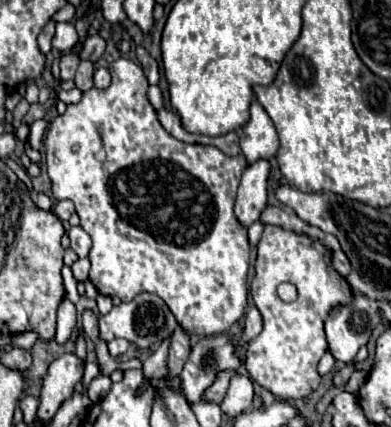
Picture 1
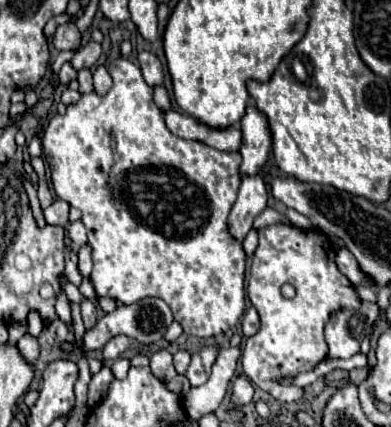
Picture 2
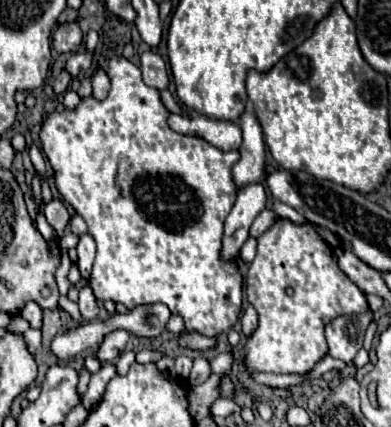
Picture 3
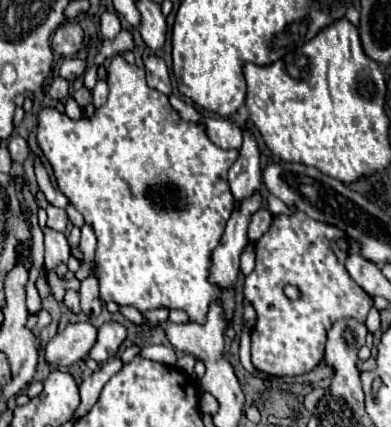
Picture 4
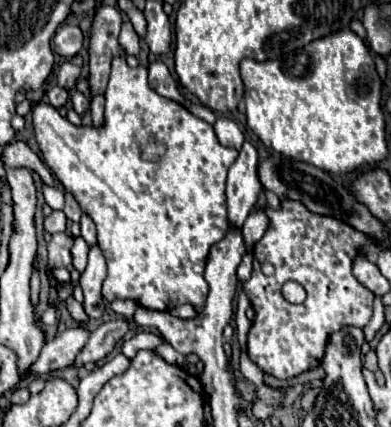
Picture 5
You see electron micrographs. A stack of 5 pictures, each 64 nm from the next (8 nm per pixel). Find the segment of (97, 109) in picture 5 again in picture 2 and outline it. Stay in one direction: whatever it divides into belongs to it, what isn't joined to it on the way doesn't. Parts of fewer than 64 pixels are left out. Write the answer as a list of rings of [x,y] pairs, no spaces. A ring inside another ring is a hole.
[[[98,66],[96,72],[94,72],[94,92],[98,96],[104,96],[112,86],[112,78],[108,74],[108,70],[104,66]]]

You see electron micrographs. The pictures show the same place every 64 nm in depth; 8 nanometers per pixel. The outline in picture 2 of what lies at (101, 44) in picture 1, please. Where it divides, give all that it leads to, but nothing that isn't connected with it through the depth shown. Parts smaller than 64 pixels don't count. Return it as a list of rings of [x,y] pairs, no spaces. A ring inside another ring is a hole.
[[[88,42],[84,48],[80,48],[74,58],[70,60],[70,64],[74,66],[74,70],[84,70],[84,68],[92,68],[96,64],[100,56],[100,44],[96,42]]]

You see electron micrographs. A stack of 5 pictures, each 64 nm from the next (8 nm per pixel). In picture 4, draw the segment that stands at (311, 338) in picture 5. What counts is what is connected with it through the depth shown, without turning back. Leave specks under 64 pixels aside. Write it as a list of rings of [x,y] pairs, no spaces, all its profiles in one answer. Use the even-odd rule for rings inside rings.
[[[292,208],[292,214],[276,214],[270,230],[256,242],[256,268],[244,282],[244,296],[254,306],[258,318],[252,332],[252,364],[254,368],[272,374],[272,376],[298,376],[316,368],[324,358],[324,340],[328,328],[336,320],[354,318],[366,322],[370,308],[374,306],[372,298],[348,276],[344,260],[348,258],[348,236],[332,224],[322,224],[298,208]],[[286,284],[296,284],[300,288],[298,300],[288,300],[282,292]]]

